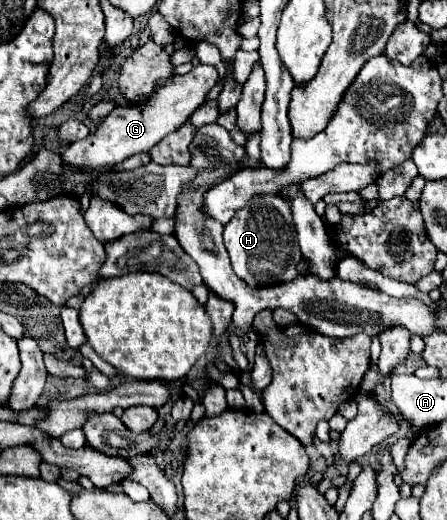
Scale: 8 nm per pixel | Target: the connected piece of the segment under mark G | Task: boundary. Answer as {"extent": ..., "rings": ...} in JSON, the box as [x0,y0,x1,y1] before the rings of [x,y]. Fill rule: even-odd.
{"extent":[62,65,218,167],"rings":[[[196,65],[186,75],[174,75],[162,83],[158,83],[154,97],[144,103],[144,107],[120,107],[114,109],[102,123],[98,125],[96,133],[88,135],[88,139],[62,147],[62,161],[76,165],[76,167],[114,167],[124,159],[150,151],[158,141],[162,141],[168,133],[176,131],[186,119],[206,101],[208,91],[218,83],[218,69],[212,65]]]}

